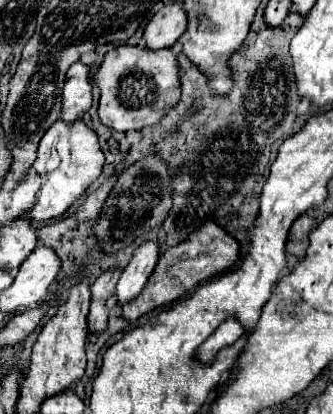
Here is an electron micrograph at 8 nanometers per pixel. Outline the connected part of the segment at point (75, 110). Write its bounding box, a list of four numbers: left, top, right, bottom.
[62,61,92,123]

